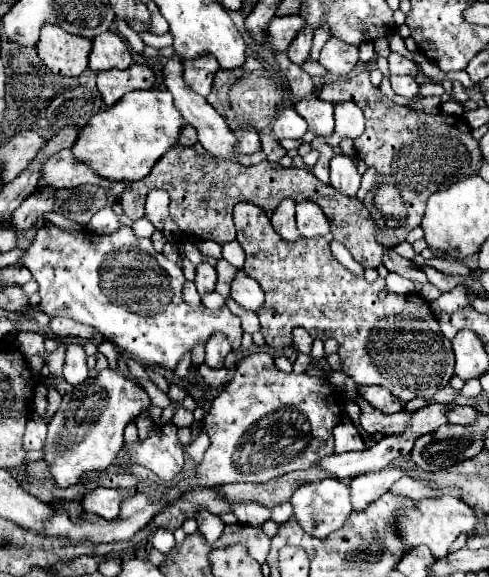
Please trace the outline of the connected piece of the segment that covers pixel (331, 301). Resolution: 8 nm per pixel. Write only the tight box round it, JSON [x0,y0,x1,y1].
[234,202,454,402]

